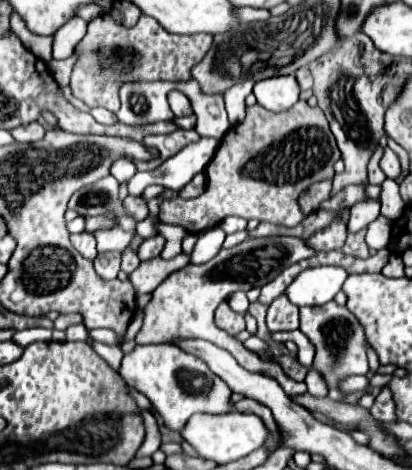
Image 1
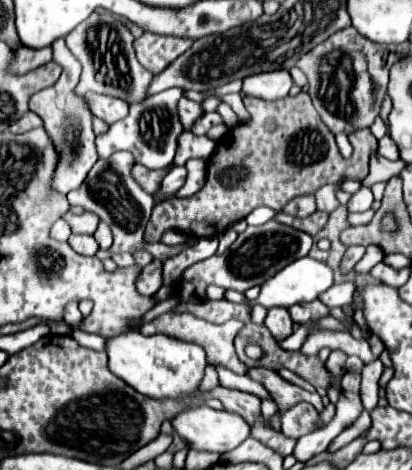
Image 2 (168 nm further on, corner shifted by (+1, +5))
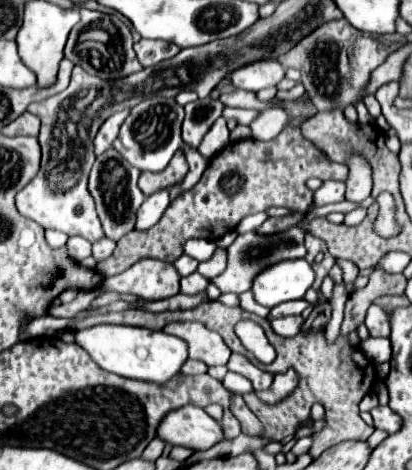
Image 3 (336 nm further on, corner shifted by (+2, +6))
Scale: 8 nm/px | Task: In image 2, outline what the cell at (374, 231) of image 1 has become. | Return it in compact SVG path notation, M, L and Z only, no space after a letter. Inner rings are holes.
M374 209L372 211L364 211L364 213L348 213L348 221L350 225L368 225L374 217Z

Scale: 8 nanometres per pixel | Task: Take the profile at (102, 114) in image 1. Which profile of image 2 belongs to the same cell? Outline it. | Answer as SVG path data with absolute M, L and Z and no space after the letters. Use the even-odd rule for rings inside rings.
M166 89L162 93L156 93L152 97L146 97L142 103L130 105L130 113L118 121L118 125L112 125L106 135L100 135L106 141L106 151L110 157L110 151L126 149L134 155L134 161L148 167L148 169L164 169L174 161L176 153L176 139L184 131L176 103L184 95L182 89Z

